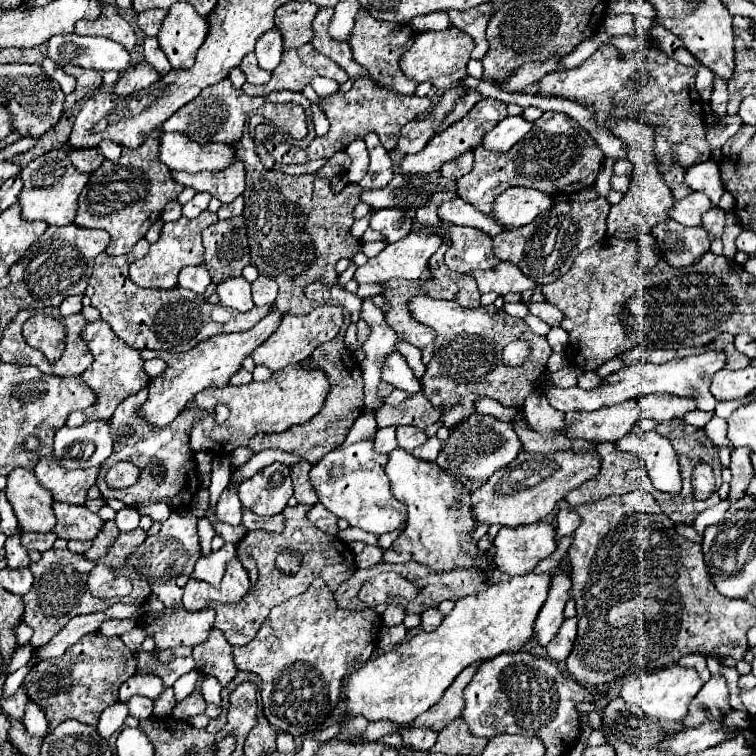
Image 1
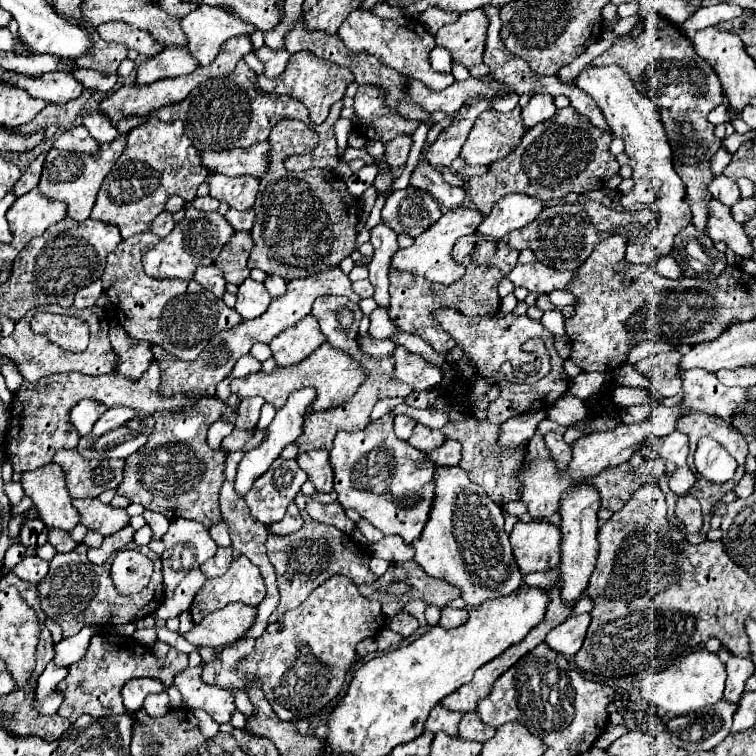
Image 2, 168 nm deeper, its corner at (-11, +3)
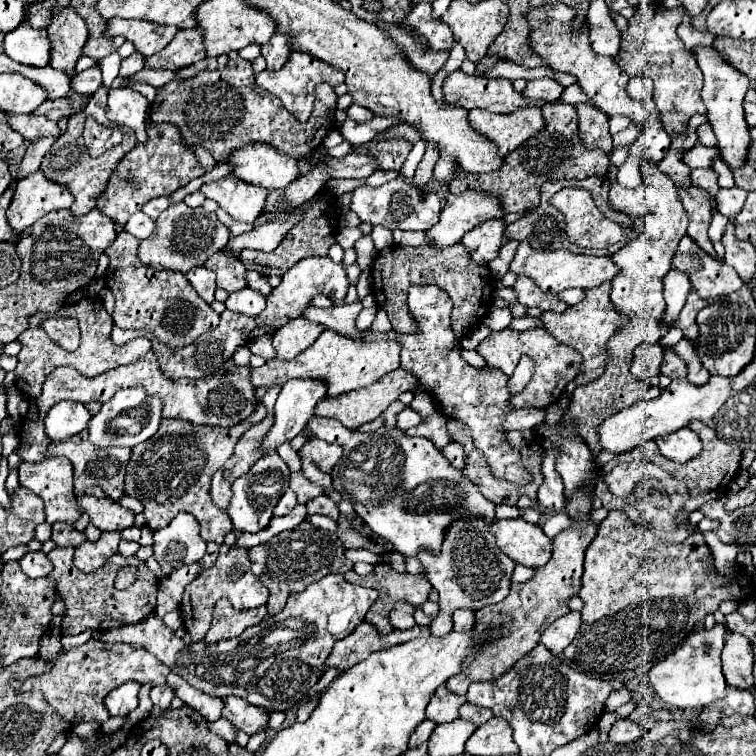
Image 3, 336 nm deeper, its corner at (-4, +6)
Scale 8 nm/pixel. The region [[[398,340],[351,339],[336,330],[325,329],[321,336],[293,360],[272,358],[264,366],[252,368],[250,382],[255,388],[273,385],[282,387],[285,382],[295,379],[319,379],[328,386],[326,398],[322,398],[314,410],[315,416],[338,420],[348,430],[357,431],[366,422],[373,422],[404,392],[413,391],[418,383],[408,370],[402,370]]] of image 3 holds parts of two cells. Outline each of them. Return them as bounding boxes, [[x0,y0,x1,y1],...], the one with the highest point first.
[[250,329,402,397],[314,367,418,431]]

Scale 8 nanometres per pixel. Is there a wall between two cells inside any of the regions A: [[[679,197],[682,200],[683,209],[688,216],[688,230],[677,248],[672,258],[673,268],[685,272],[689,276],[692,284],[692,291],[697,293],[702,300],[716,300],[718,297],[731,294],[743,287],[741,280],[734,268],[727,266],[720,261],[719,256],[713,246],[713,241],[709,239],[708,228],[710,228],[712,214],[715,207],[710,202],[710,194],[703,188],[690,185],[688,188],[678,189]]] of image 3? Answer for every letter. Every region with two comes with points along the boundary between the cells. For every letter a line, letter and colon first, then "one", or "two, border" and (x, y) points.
A: two, border (686, 235), (703, 249), (719, 260)

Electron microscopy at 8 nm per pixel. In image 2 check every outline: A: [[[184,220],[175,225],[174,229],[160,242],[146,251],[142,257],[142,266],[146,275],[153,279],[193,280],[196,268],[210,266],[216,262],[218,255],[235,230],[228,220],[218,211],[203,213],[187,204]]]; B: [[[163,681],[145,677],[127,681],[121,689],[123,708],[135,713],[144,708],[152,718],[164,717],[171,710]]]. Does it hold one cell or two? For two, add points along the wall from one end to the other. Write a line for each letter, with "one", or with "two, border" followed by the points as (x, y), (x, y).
A: one
B: two, border (164, 692), (148, 694), (142, 703), (143, 707)

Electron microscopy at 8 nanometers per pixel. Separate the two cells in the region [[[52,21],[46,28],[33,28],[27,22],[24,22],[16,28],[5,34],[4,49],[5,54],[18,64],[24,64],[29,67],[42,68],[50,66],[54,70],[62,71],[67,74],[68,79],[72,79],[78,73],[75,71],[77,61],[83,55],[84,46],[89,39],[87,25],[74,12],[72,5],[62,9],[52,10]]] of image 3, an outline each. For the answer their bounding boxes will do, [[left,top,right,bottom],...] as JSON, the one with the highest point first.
[[46,5,89,79],[4,22,50,68]]

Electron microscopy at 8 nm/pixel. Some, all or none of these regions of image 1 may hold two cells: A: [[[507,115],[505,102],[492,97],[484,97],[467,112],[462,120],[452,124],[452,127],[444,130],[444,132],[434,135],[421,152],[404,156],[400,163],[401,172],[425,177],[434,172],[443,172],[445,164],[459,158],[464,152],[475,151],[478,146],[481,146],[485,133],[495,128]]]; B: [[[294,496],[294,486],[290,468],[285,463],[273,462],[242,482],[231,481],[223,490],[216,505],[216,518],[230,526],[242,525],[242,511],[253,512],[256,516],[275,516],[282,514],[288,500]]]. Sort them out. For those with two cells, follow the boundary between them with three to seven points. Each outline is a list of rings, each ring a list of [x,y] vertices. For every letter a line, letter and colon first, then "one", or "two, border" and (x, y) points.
A: one
B: two, border (239, 482), (237, 485), (237, 496), (243, 509)

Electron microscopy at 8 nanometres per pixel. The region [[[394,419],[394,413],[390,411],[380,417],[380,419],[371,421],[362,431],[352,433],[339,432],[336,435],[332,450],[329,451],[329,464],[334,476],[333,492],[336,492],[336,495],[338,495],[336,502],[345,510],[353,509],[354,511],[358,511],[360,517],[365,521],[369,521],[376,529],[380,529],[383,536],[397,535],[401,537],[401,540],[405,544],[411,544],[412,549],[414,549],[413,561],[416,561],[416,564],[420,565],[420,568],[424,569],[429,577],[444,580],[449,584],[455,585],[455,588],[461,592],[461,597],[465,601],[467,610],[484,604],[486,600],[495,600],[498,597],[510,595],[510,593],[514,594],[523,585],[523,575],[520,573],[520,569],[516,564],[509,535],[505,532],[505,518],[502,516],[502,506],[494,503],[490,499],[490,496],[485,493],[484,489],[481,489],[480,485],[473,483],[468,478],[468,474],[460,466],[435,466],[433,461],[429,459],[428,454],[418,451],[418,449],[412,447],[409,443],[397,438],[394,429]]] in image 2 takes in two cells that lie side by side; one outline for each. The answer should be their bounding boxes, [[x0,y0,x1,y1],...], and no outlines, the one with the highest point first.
[[329,411,435,544],[411,466,523,610]]

